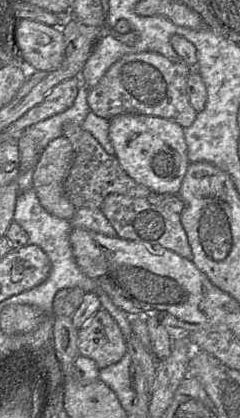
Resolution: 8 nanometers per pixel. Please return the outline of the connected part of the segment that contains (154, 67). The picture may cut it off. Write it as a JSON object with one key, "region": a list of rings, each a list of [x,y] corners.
{"region":[[[141,52],[123,56],[115,62],[104,74],[96,86],[88,90],[87,102],[90,111],[107,120],[121,114],[138,114],[161,117],[187,128],[194,122],[197,112],[191,106],[186,91],[186,82],[189,74],[196,70],[184,61],[171,61],[156,52]]]}

